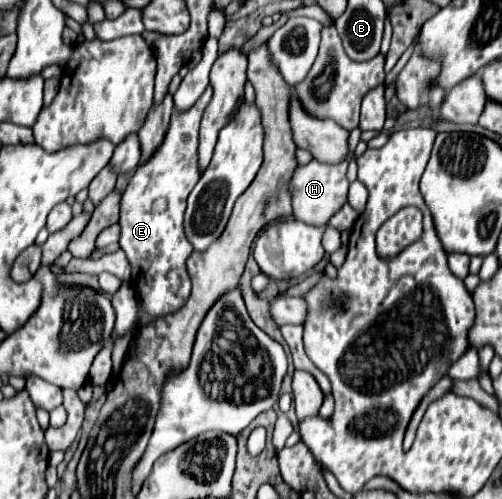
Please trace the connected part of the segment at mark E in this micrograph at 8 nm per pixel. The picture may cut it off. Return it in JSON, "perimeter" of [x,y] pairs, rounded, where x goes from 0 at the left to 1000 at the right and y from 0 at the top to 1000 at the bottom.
{"perimeter":[[[420,174],[404,194],[373,222],[345,218],[341,246],[325,287],[305,311],[285,323],[261,355],[245,403],[241,403],[241,499],[253,507],[265,535],[261,567],[273,587],[277,635],[273,651],[289,651],[297,635],[317,635],[353,623],[376,595],[380,563],[373,551],[373,519],[384,507],[384,491],[365,467],[369,403],[388,367],[396,363],[396,315],[392,315],[392,271],[396,246],[412,206],[420,202]]]}

